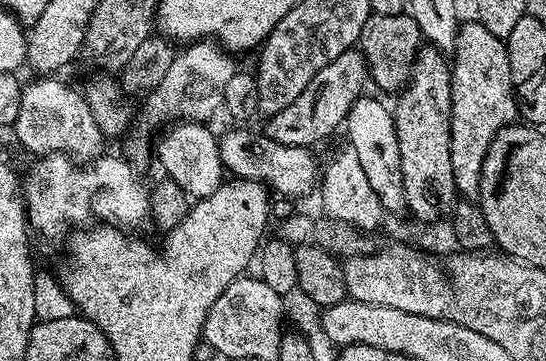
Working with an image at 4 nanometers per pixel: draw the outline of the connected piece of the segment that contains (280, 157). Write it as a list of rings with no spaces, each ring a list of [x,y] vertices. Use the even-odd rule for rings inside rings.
[[[228,131],[219,136],[220,159],[225,172],[238,179],[256,179],[280,195],[308,195],[317,190],[322,171],[312,163],[304,163],[303,147],[287,147],[268,139],[264,133],[256,136],[252,131]]]

